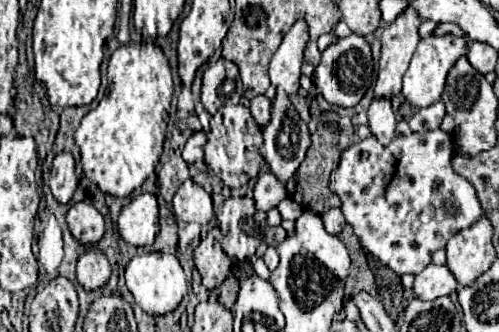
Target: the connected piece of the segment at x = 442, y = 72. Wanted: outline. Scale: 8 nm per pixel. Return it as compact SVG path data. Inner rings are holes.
M426 36L420 40L410 66L404 74L404 84L402 84L402 94L404 98L416 106L416 108L426 108L432 106L434 102L440 100L440 94L444 90L444 82L446 82L446 74L452 68L452 62L456 62L456 58L460 58L460 54L466 54L468 46L464 38L456 38L456 36Z

